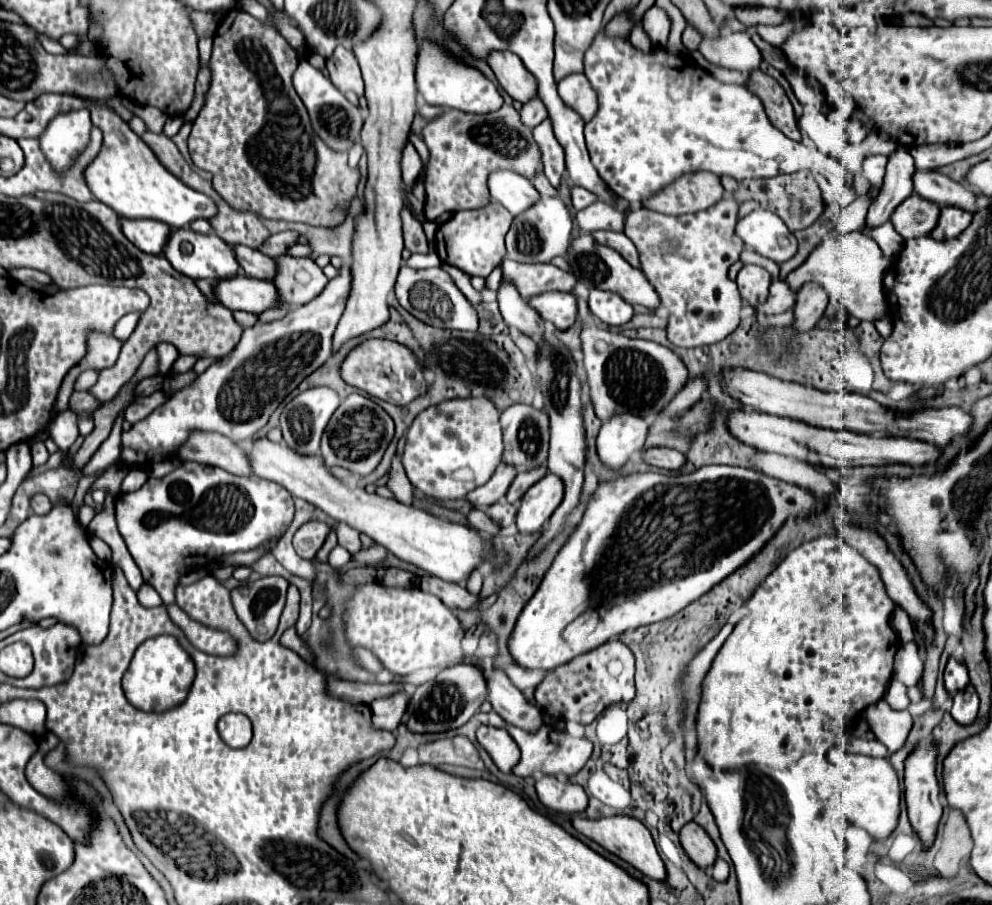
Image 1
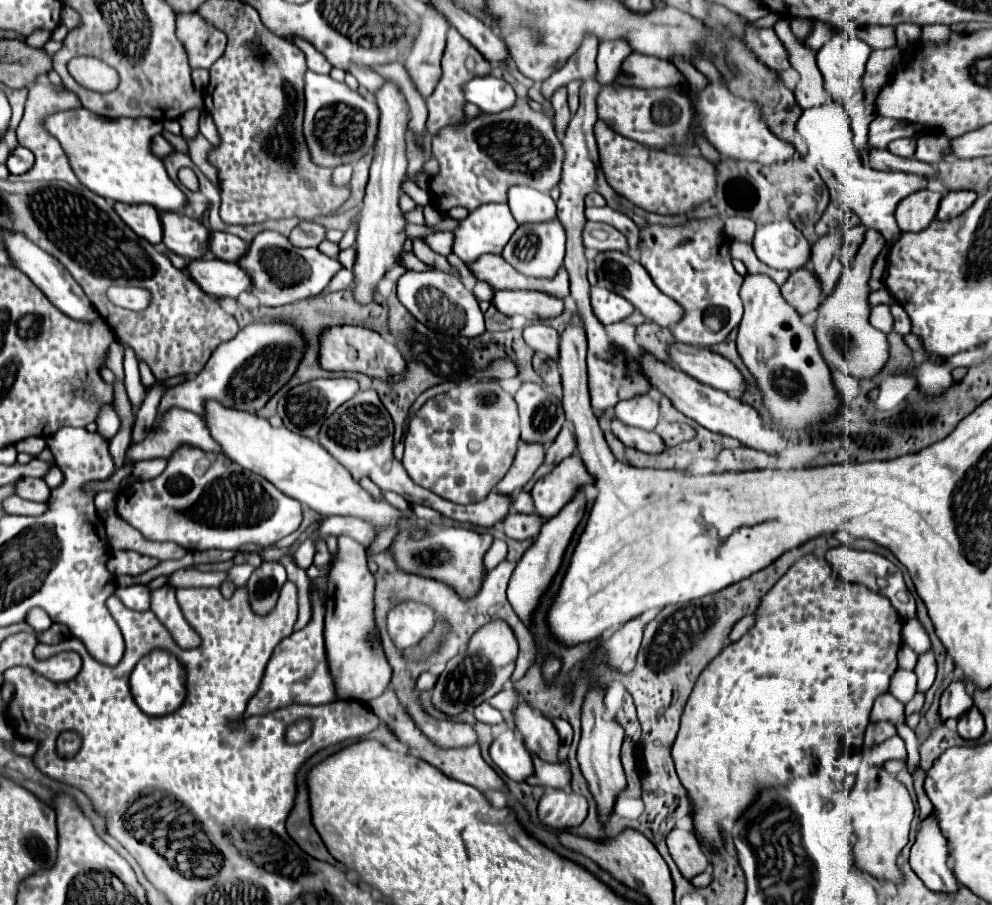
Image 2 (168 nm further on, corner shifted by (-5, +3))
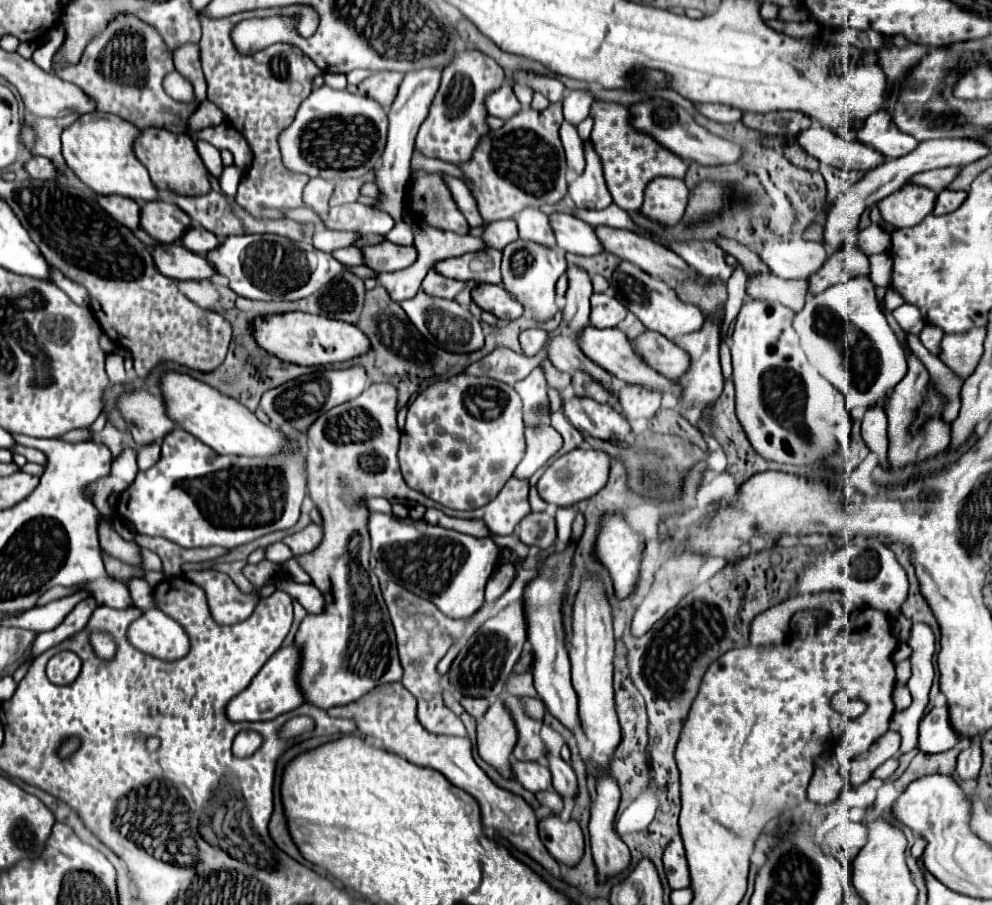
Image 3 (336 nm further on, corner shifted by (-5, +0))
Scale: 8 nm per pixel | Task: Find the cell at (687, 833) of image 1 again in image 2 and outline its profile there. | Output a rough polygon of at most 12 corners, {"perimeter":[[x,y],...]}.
{"perimeter":[[671,830],[667,846],[685,878],[709,868],[693,832]]}

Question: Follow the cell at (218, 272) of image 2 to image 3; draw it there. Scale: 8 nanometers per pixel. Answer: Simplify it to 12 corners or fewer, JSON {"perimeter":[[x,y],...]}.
{"perimeter":[[157,243],[155,267],[171,279],[205,281],[205,257],[181,243]]}

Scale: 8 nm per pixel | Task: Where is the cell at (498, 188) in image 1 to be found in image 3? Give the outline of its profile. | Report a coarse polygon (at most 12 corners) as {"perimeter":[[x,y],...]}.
{"perimeter":[[535,207],[515,217],[519,237],[555,247],[547,215]]}

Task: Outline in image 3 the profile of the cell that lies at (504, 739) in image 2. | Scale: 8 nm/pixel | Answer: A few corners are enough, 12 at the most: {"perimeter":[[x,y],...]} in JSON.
{"perimeter":[[513,759],[515,779],[531,793],[551,787],[551,771],[541,763]]}

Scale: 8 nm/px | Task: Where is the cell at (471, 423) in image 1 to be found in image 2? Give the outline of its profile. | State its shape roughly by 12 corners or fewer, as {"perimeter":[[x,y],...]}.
{"perimeter":[[497,382],[427,400],[405,436],[411,480],[483,500],[519,444]]}

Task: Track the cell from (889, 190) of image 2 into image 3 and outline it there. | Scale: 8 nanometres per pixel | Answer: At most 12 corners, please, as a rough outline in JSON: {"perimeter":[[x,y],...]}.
{"perimeter":[[961,167],[931,169],[915,175],[911,183],[941,193]]}

